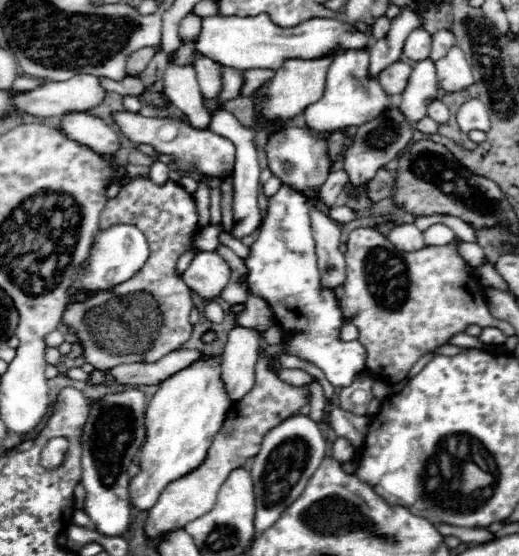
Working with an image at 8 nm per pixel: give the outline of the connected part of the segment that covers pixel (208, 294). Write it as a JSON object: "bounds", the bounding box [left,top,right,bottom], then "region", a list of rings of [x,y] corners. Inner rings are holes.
{"bounds":[183,252,231,300],"region":[[[199,252],[185,270],[183,280],[201,298],[213,300],[223,292],[229,276],[231,268],[217,252]]]}

